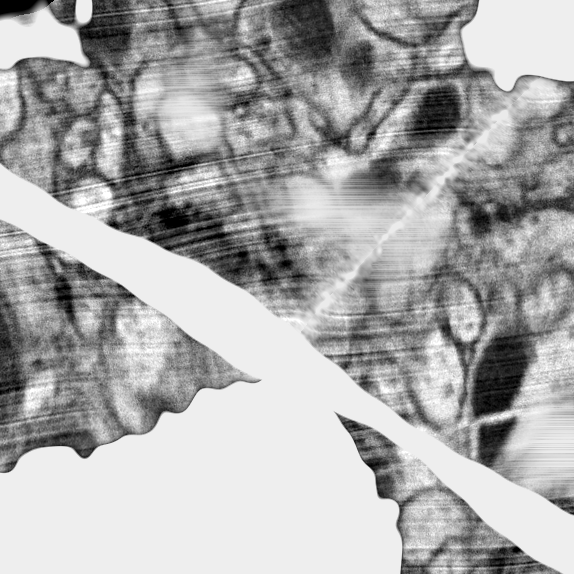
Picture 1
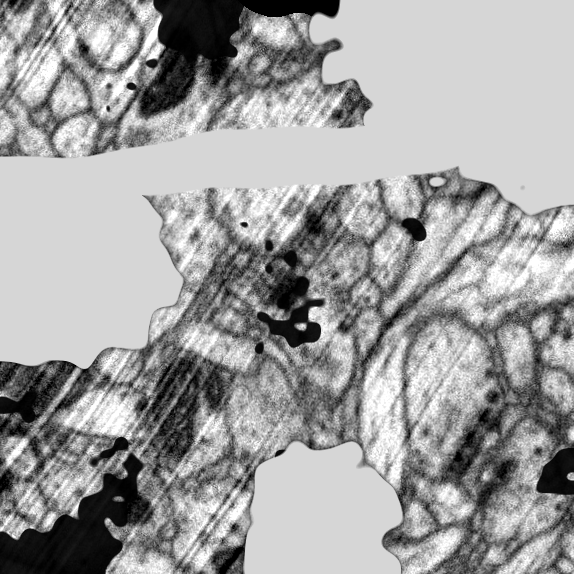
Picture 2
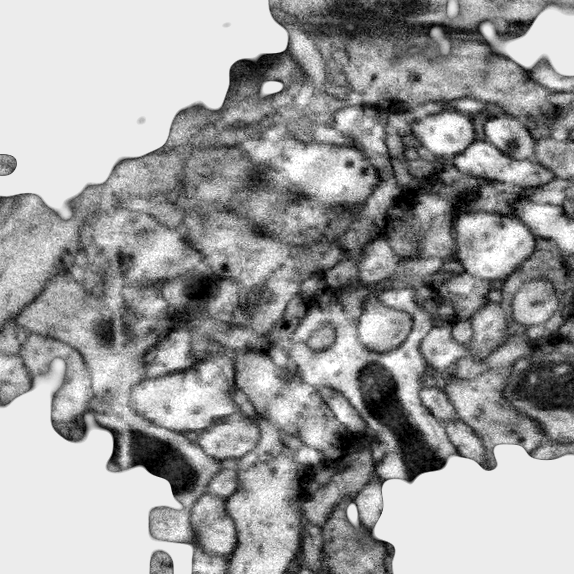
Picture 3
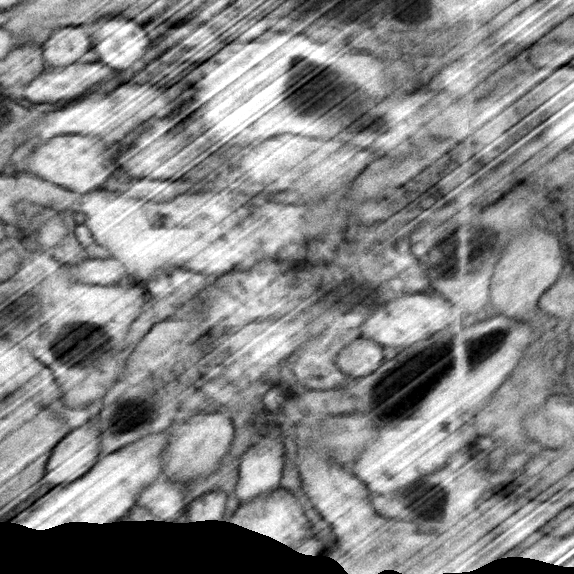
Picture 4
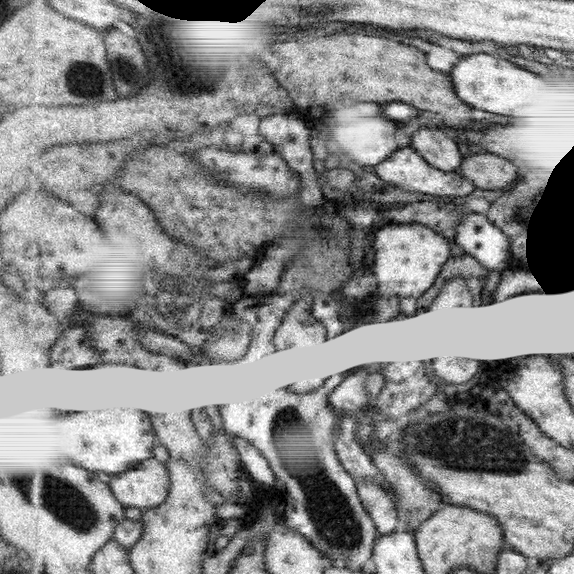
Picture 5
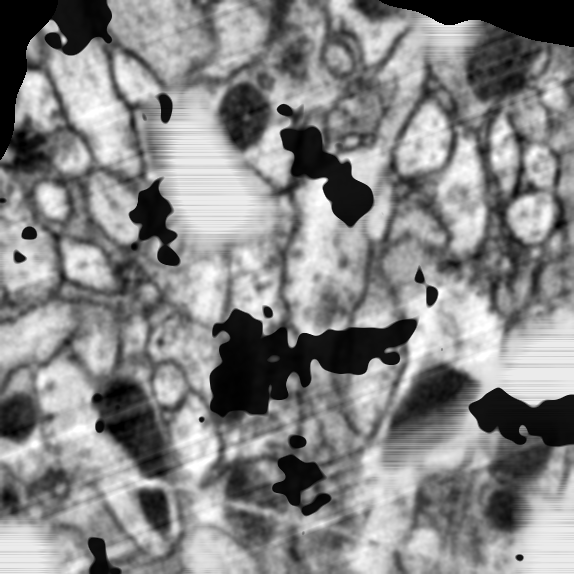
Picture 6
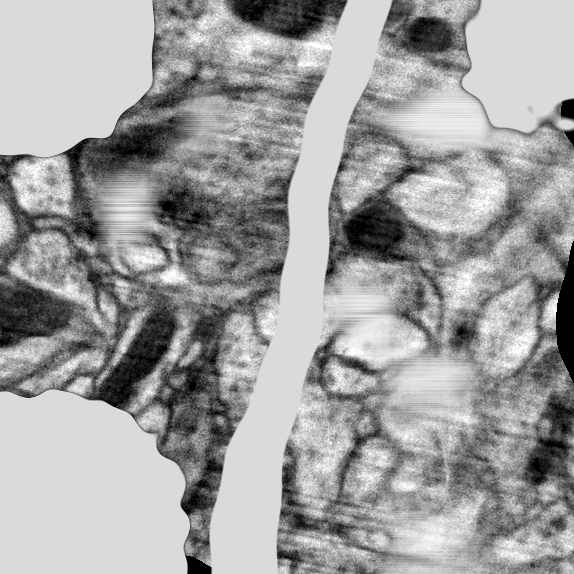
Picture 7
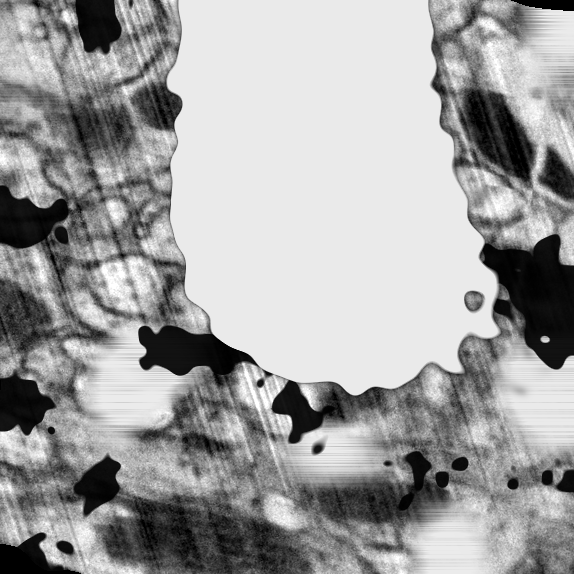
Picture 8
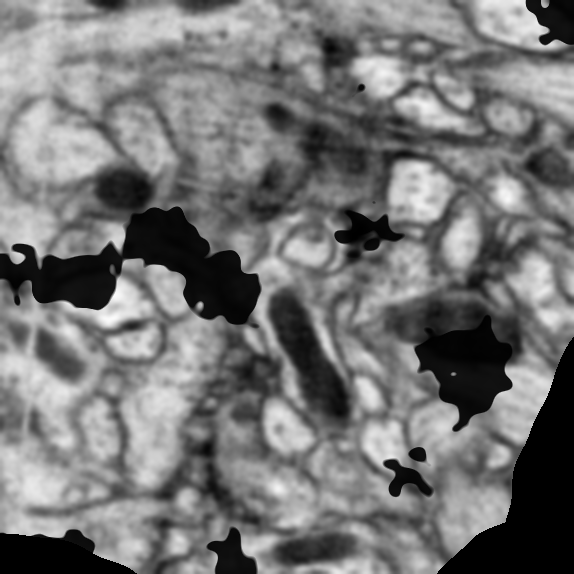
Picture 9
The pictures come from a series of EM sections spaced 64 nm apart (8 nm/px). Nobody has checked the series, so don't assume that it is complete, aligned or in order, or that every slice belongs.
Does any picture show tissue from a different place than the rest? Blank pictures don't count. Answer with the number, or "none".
2

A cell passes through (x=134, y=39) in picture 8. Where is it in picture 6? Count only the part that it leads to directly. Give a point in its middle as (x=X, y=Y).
(x=243, y=29)

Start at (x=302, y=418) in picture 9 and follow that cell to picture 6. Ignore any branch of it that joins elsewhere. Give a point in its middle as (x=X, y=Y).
(x=112, y=203)

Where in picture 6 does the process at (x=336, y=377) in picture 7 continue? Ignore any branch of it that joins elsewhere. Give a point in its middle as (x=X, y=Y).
(x=169, y=384)

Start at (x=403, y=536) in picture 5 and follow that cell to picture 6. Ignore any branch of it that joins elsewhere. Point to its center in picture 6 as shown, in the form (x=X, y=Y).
(x=136, y=83)

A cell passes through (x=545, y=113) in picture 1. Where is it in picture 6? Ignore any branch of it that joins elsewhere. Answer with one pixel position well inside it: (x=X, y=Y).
(x=71, y=154)

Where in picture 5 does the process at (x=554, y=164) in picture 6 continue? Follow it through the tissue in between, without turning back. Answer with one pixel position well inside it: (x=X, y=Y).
(x=440, y=151)

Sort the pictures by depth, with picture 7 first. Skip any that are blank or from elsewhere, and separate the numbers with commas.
7, 9, 5, 3, 1, 8, 4, 6

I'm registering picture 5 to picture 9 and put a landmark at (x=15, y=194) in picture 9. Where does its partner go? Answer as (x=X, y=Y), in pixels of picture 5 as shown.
(x=5, y=294)

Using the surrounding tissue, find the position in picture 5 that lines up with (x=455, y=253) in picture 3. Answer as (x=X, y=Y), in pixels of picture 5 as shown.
(x=374, y=267)

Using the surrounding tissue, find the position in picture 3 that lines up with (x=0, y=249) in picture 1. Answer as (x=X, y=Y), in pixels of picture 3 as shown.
(x=458, y=61)

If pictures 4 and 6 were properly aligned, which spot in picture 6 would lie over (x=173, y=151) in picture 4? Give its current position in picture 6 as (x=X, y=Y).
(x=412, y=247)

